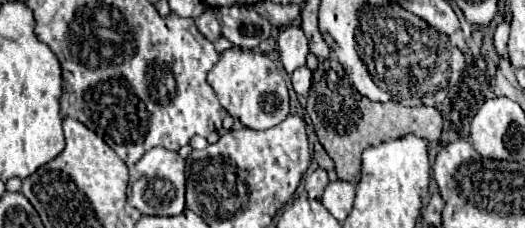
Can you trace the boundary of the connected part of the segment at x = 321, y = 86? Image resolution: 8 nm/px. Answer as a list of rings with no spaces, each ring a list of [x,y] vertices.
[[[336,57],[320,61],[314,71],[312,89],[308,93],[306,113],[310,115],[318,141],[324,145],[328,155],[336,163],[338,179],[358,183],[362,169],[362,151],[390,139],[400,139],[402,135],[418,135],[426,141],[438,141],[442,133],[442,115],[436,107],[404,107],[400,103],[372,103],[360,95],[350,79],[346,77],[342,65]]]

